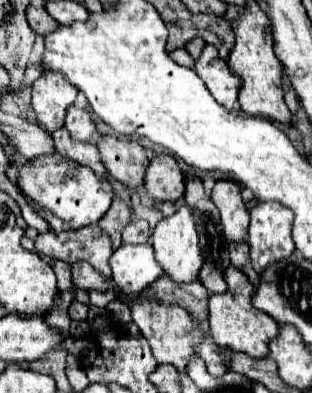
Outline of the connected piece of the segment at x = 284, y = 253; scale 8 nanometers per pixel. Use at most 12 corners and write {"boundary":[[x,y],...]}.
{"boundary":[[257,203],[247,243],[257,273],[295,251],[293,211]]}

